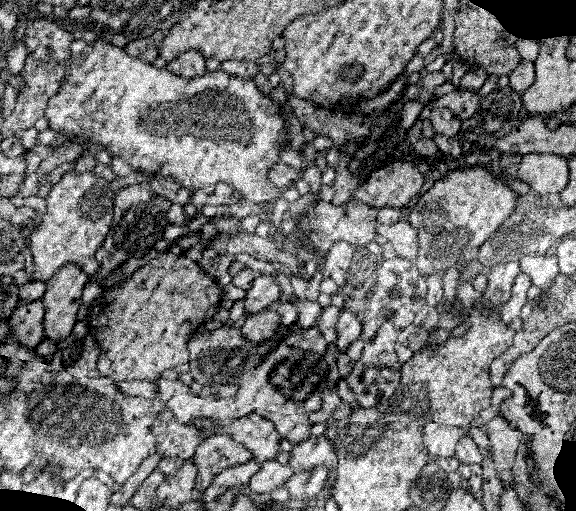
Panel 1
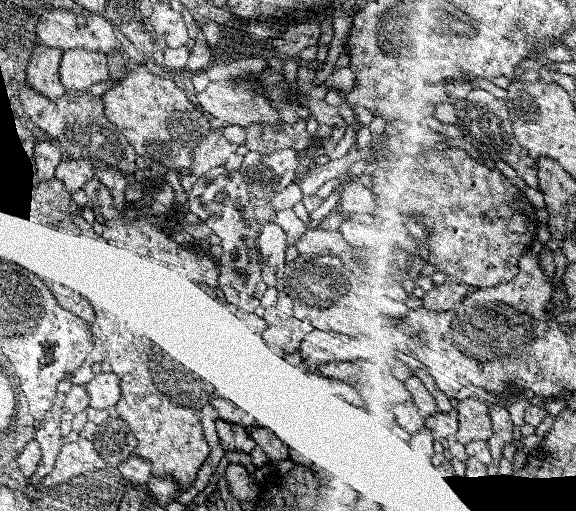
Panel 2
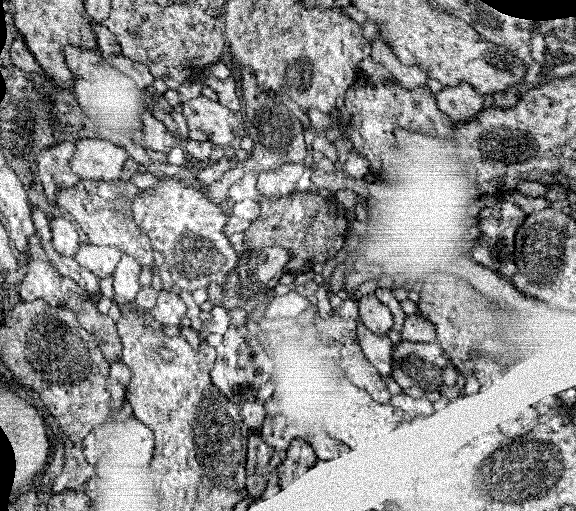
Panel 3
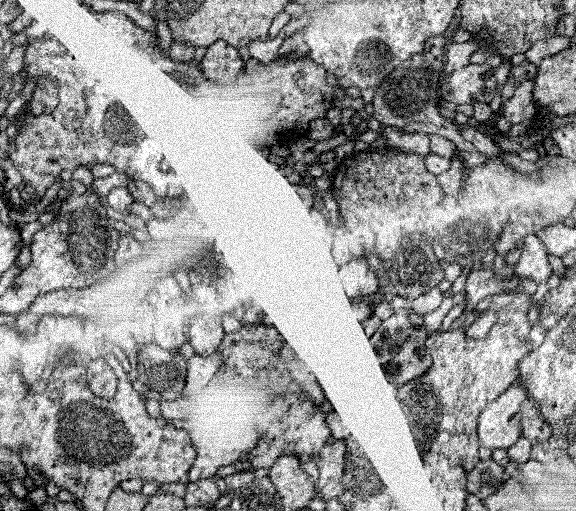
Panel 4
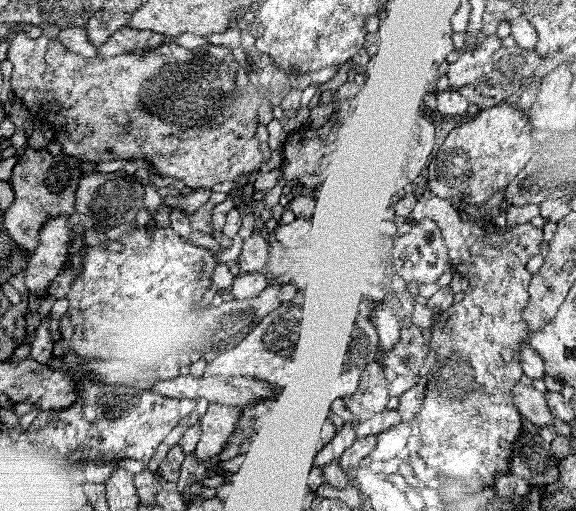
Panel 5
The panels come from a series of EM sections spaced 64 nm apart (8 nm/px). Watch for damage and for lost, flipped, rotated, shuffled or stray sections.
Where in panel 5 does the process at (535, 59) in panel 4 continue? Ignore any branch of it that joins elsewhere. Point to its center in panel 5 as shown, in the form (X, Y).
(523, 32)

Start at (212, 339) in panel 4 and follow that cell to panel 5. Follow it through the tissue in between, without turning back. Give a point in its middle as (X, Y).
(255, 253)

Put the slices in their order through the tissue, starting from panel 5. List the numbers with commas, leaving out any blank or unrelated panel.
5, 2, 1, 3, 4

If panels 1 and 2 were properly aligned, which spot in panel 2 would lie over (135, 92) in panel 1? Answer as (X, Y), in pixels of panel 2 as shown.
(490, 4)

